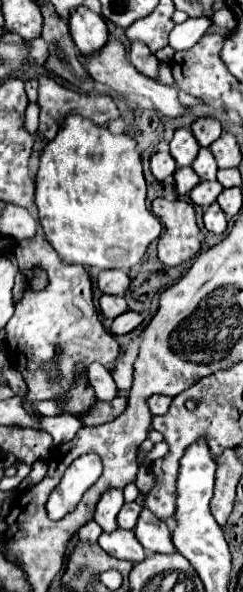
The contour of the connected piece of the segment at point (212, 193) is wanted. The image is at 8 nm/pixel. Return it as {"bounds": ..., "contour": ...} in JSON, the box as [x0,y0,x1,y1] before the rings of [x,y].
{"bounds":[189,181,223,207],"contour":[[[201,181],[197,187],[191,189],[189,197],[191,197],[191,201],[193,201],[195,205],[207,207],[207,205],[211,205],[211,203],[217,199],[217,195],[219,195],[221,191],[223,191],[221,183],[217,183],[217,181]]]}

